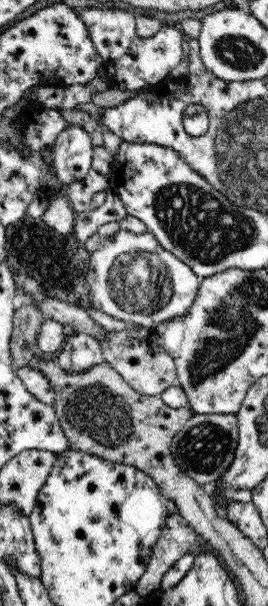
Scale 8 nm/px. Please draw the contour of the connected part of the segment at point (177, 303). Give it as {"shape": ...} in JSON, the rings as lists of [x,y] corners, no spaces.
{"shape":[[[119,230],[114,236],[103,238],[100,247],[91,253],[86,278],[90,282],[90,296],[95,309],[100,309],[119,320],[133,321],[144,328],[153,328],[160,321],[168,321],[172,317],[182,317],[188,313],[190,305],[196,299],[200,283],[197,276],[181,259],[160,247],[151,233],[134,234]]]}

